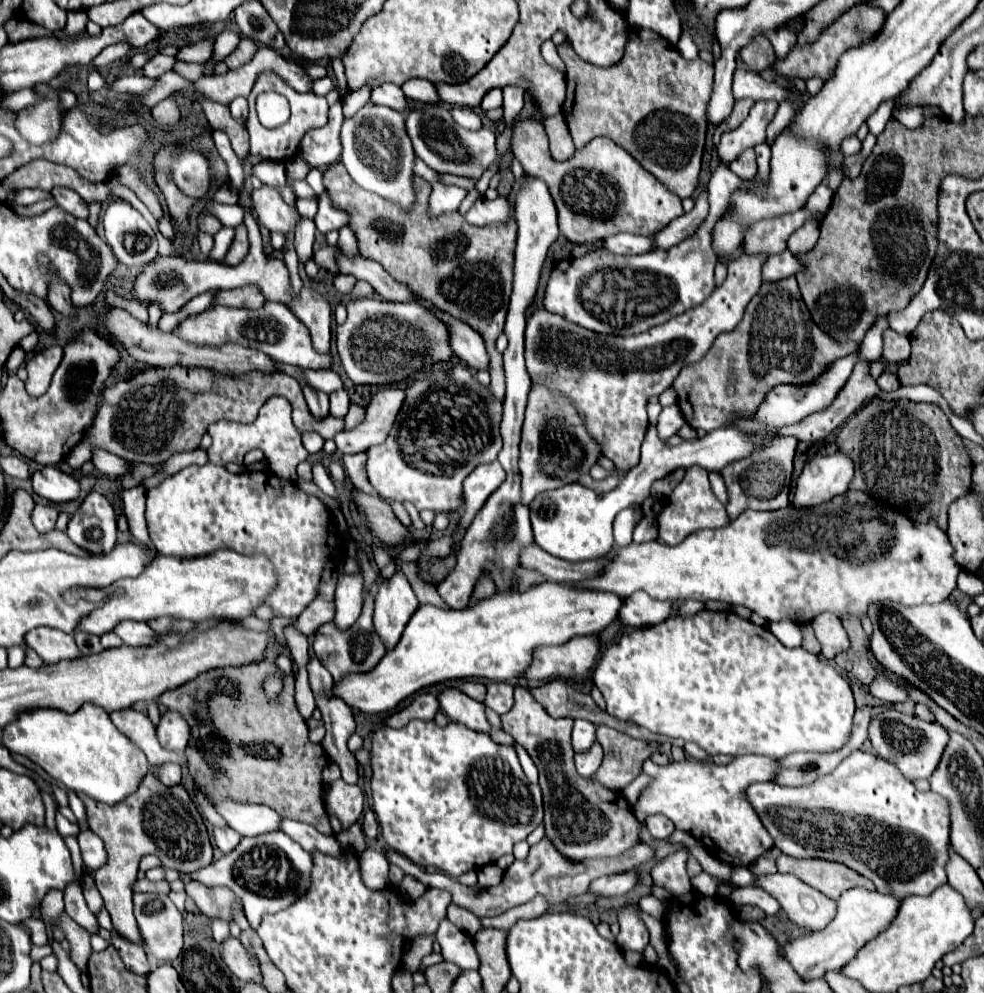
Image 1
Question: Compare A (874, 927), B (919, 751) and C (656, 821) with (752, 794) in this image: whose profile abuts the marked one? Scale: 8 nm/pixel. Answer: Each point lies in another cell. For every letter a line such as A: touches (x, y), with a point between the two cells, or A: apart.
A: touches (888, 895)
B: touches (894, 765)
C: apart

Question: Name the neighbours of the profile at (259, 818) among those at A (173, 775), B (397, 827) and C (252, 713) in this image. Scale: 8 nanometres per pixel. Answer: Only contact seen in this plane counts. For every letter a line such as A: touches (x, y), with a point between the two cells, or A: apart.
A: apart
B: apart
C: touches (231, 800)

